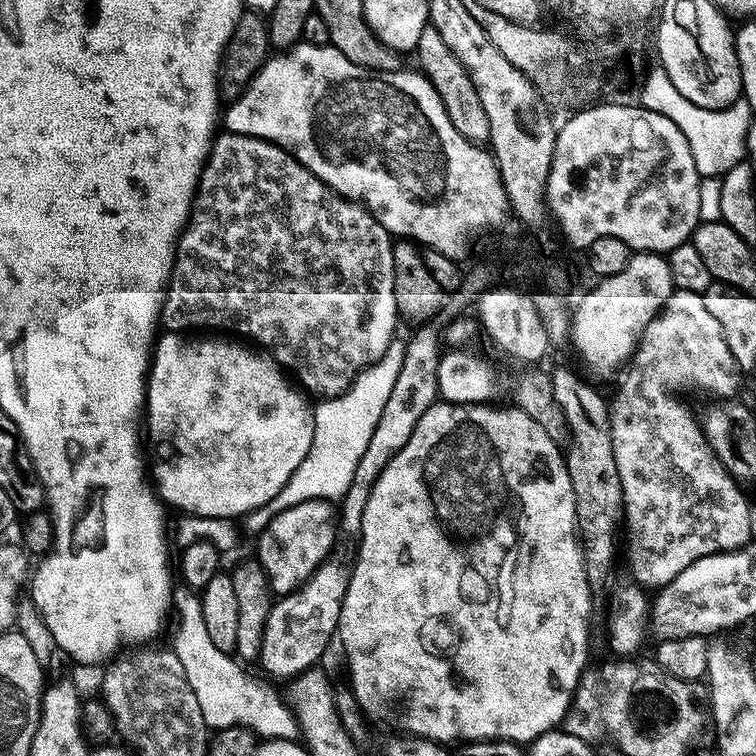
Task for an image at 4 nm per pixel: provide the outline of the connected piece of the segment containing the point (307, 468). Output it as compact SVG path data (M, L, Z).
M393 342L369 368L362 369L341 396L329 396L321 399L315 405L312 417L314 418L314 438L310 442L310 450L306 450L306 458L290 474L286 486L266 502L266 506L258 506L253 512L243 517L242 528L252 534L258 534L282 510L290 510L304 502L311 500L324 500L338 502L350 490L350 481L354 479L354 470L370 438L374 435L374 428L382 418L382 410L390 399L390 390L394 390L394 382L398 379L398 370L402 370L404 358L404 344Z

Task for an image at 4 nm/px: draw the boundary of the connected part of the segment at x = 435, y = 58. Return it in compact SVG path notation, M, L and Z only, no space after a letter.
M431 26L422 30L422 38L418 38L414 49L414 57L420 65L419 71L432 83L438 98L442 98L442 106L446 106L446 114L450 122L454 122L454 130L462 134L470 143L479 146L488 144L490 134L490 122L486 118L486 110L482 110L482 102L478 102L478 90L474 90L474 82L470 82L470 74L454 58L452 51L446 47L446 42L442 42L438 30Z

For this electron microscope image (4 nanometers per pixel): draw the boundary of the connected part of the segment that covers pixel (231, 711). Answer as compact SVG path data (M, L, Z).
M176 586L172 589L174 616L180 619L180 625L172 636L170 648L176 652L190 689L198 698L199 709L205 718L209 730L228 727L246 727L257 737L268 740L295 741L301 735L299 722L293 709L275 692L264 684L259 684L252 676L244 673L245 665L229 653L218 650L210 634L206 631L206 622L202 622L200 597L187 586Z

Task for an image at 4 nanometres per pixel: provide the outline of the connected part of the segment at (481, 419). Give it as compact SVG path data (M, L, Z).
M437 402L422 414L418 426L414 426L414 434L410 434L410 442L390 458L390 466L382 470L378 482L374 482L374 490L370 494L370 502L366 502L366 514L362 514L362 526L358 533L360 539L360 553L356 556L356 565L353 563L348 577L348 589L342 602L340 611L340 626L338 629L338 644L346 657L347 671L352 671L350 683L352 692L356 695L356 701L361 712L373 725L389 724L397 728L397 733L407 734L412 738L432 740L438 744L452 746L455 740L463 742L483 742L486 740L510 740L513 744L521 746L531 745L533 740L542 734L553 731L557 726L563 725L564 716L572 704L572 698L576 694L576 687L580 681L588 660L588 615L592 612L592 596L594 590L588 585L586 578L586 566L584 565L584 549L580 543L580 537L576 531L576 499L574 498L574 486L570 482L568 465L565 453L559 448L557 441L530 416L517 406L511 406L504 410L498 410L485 404L450 404Z

